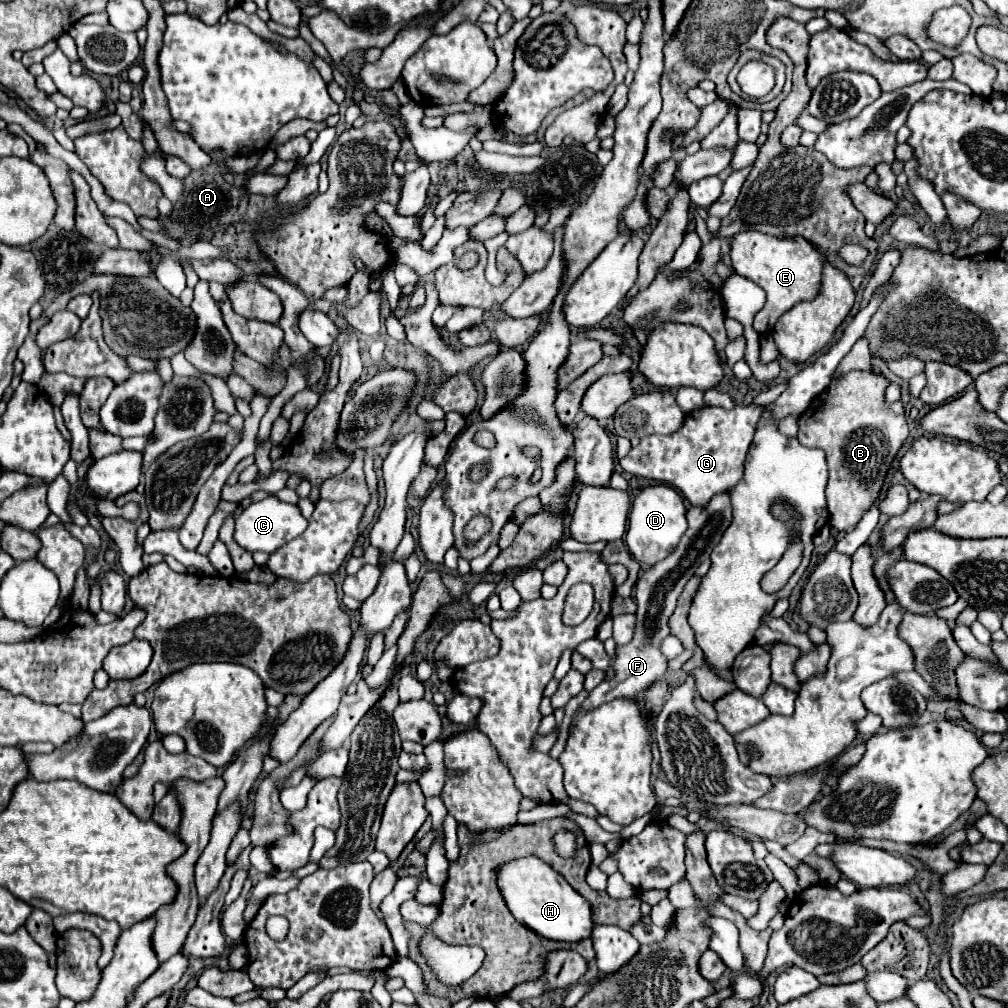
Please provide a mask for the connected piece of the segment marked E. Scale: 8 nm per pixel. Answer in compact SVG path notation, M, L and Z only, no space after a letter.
M740 232L732 240L732 268L744 276L756 282L760 288L766 290L768 300L766 306L758 312L754 318L754 330L758 334L770 334L776 326L776 320L794 304L812 300L820 292L820 280L822 280L822 268L826 262L826 254L822 254L812 242L804 238L776 238L760 232Z

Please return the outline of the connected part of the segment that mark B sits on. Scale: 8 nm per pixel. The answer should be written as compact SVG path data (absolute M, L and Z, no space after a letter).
M852 370L846 376L832 380L832 384L810 402L810 406L800 416L798 422L800 444L808 448L820 448L826 452L826 462L830 470L830 480L826 486L830 526L836 528L838 532L854 528L860 522L860 518L870 510L870 506L878 500L888 468L908 438L908 424L906 424L902 402L886 404L884 400L886 386L888 380L883 376L876 376L872 371Z

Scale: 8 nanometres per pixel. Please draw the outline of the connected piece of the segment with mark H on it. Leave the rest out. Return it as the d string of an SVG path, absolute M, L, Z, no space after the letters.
M536 856L518 858L504 864L498 872L498 884L514 918L536 934L558 942L580 942L592 936L594 920L588 900L584 900L558 872Z

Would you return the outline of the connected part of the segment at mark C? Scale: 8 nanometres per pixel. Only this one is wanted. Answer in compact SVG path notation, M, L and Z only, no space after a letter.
M264 498L260 502L252 502L248 508L242 510L242 514L236 518L236 542L250 550L262 550L262 552L274 552L280 546L284 546L286 542L298 538L304 530L306 530L308 522L306 518L300 514L300 508L294 504L286 504L280 502L278 498Z

